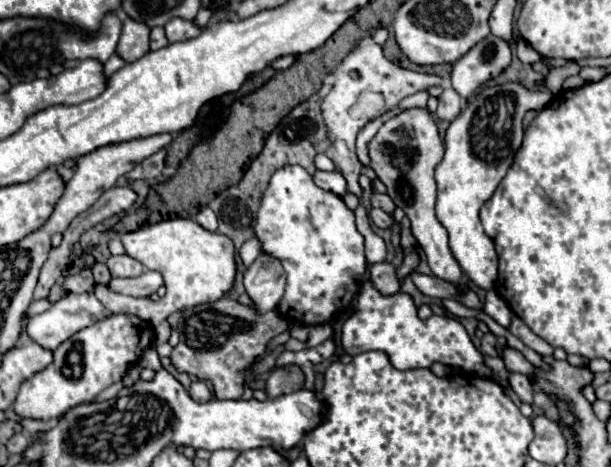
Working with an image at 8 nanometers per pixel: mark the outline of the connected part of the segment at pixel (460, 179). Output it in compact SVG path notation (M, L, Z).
M520 81L484 87L474 101L450 123L444 135L444 159L436 167L438 199L436 217L446 227L450 249L468 279L482 287L492 289L498 275L498 257L492 239L484 233L478 211L486 199L492 197L498 183L504 179L522 145L522 121L528 111L540 111L552 99L550 91L530 91Z

